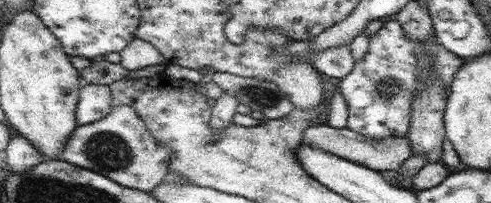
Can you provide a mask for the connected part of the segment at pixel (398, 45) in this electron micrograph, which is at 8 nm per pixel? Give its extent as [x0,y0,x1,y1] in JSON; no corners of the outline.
[338,20,464,140]

